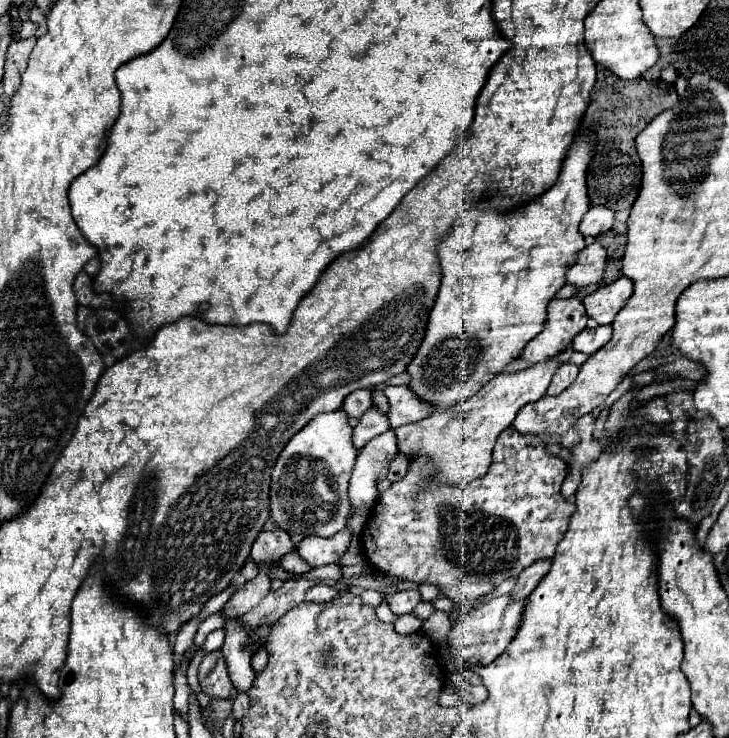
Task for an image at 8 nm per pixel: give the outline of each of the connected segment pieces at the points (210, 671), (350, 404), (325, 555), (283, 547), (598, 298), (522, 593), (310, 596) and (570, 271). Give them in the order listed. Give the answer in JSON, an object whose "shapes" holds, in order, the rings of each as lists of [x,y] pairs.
{"shapes":[[[[211,652],[201,660],[199,684],[201,690],[211,698],[229,698],[233,694],[233,682],[221,652]]],[[[355,390],[355,392],[351,392],[347,398],[345,398],[345,402],[343,402],[343,410],[347,412],[347,416],[353,416],[353,418],[361,418],[367,410],[369,410],[369,406],[373,404],[373,400],[371,400],[371,390]]],[[[345,528],[341,534],[335,534],[335,538],[317,538],[317,536],[307,536],[299,542],[297,554],[311,566],[325,566],[325,564],[339,564],[345,550],[351,542],[351,534]]],[[[261,530],[251,548],[251,560],[255,564],[277,564],[283,554],[295,550],[289,534],[283,530]]],[[[621,276],[619,280],[585,296],[583,304],[585,304],[587,316],[597,320],[599,324],[611,324],[615,314],[627,304],[631,294],[633,294],[633,280]]],[[[547,558],[547,560],[539,560],[539,562],[533,562],[531,566],[527,566],[527,568],[519,574],[519,578],[517,578],[517,584],[515,584],[515,588],[513,588],[513,596],[515,596],[517,600],[529,596],[529,594],[537,588],[537,584],[541,582],[541,578],[549,572],[551,562],[553,562],[553,560]]],[[[323,582],[315,584],[313,588],[309,588],[309,590],[305,592],[305,600],[307,600],[307,602],[329,602],[329,600],[333,600],[335,596],[337,596],[337,590],[331,588],[331,586],[327,586],[327,584],[323,584]]],[[[591,244],[587,248],[583,248],[577,254],[577,262],[573,266],[567,268],[567,284],[575,286],[577,290],[583,290],[585,286],[597,284],[603,276],[605,270],[605,260],[607,260],[607,252],[601,244]]]]}

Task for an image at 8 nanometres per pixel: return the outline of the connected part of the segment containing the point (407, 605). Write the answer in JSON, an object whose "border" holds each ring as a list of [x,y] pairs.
{"border":[[[403,590],[397,594],[391,594],[385,598],[391,606],[391,610],[399,616],[399,614],[409,614],[413,612],[413,608],[421,602],[421,594],[417,590]]]}

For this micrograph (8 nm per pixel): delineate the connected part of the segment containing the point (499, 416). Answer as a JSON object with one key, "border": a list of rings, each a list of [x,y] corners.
{"border":[[[559,356],[547,358],[543,364],[533,364],[519,372],[501,372],[491,382],[487,382],[475,396],[469,400],[455,404],[453,408],[447,408],[443,412],[435,412],[429,418],[393,428],[399,452],[405,456],[419,456],[427,454],[433,458],[437,466],[437,478],[449,484],[467,486],[471,478],[483,476],[491,464],[491,452],[495,446],[495,440],[499,432],[511,426],[521,406],[527,402],[535,402],[541,396],[545,396],[545,390],[557,372],[561,360]]]}

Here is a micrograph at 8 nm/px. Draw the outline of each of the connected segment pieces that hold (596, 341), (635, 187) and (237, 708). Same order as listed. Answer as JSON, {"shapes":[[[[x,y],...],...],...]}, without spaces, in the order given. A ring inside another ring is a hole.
{"shapes":[[[[597,326],[597,328],[585,328],[573,338],[573,350],[583,352],[591,356],[601,346],[605,346],[611,340],[611,326]]],[[[603,66],[597,68],[597,82],[585,112],[585,128],[595,126],[597,130],[597,150],[587,172],[587,188],[591,206],[603,204],[611,210],[629,210],[641,190],[641,158],[635,148],[637,134],[663,110],[677,106],[679,98],[671,84],[663,80],[621,80],[611,70]]],[[[239,692],[237,698],[235,698],[235,702],[233,702],[235,720],[241,720],[241,718],[247,714],[249,708],[251,708],[251,698],[249,698],[249,694],[247,694],[247,692]]]]}

